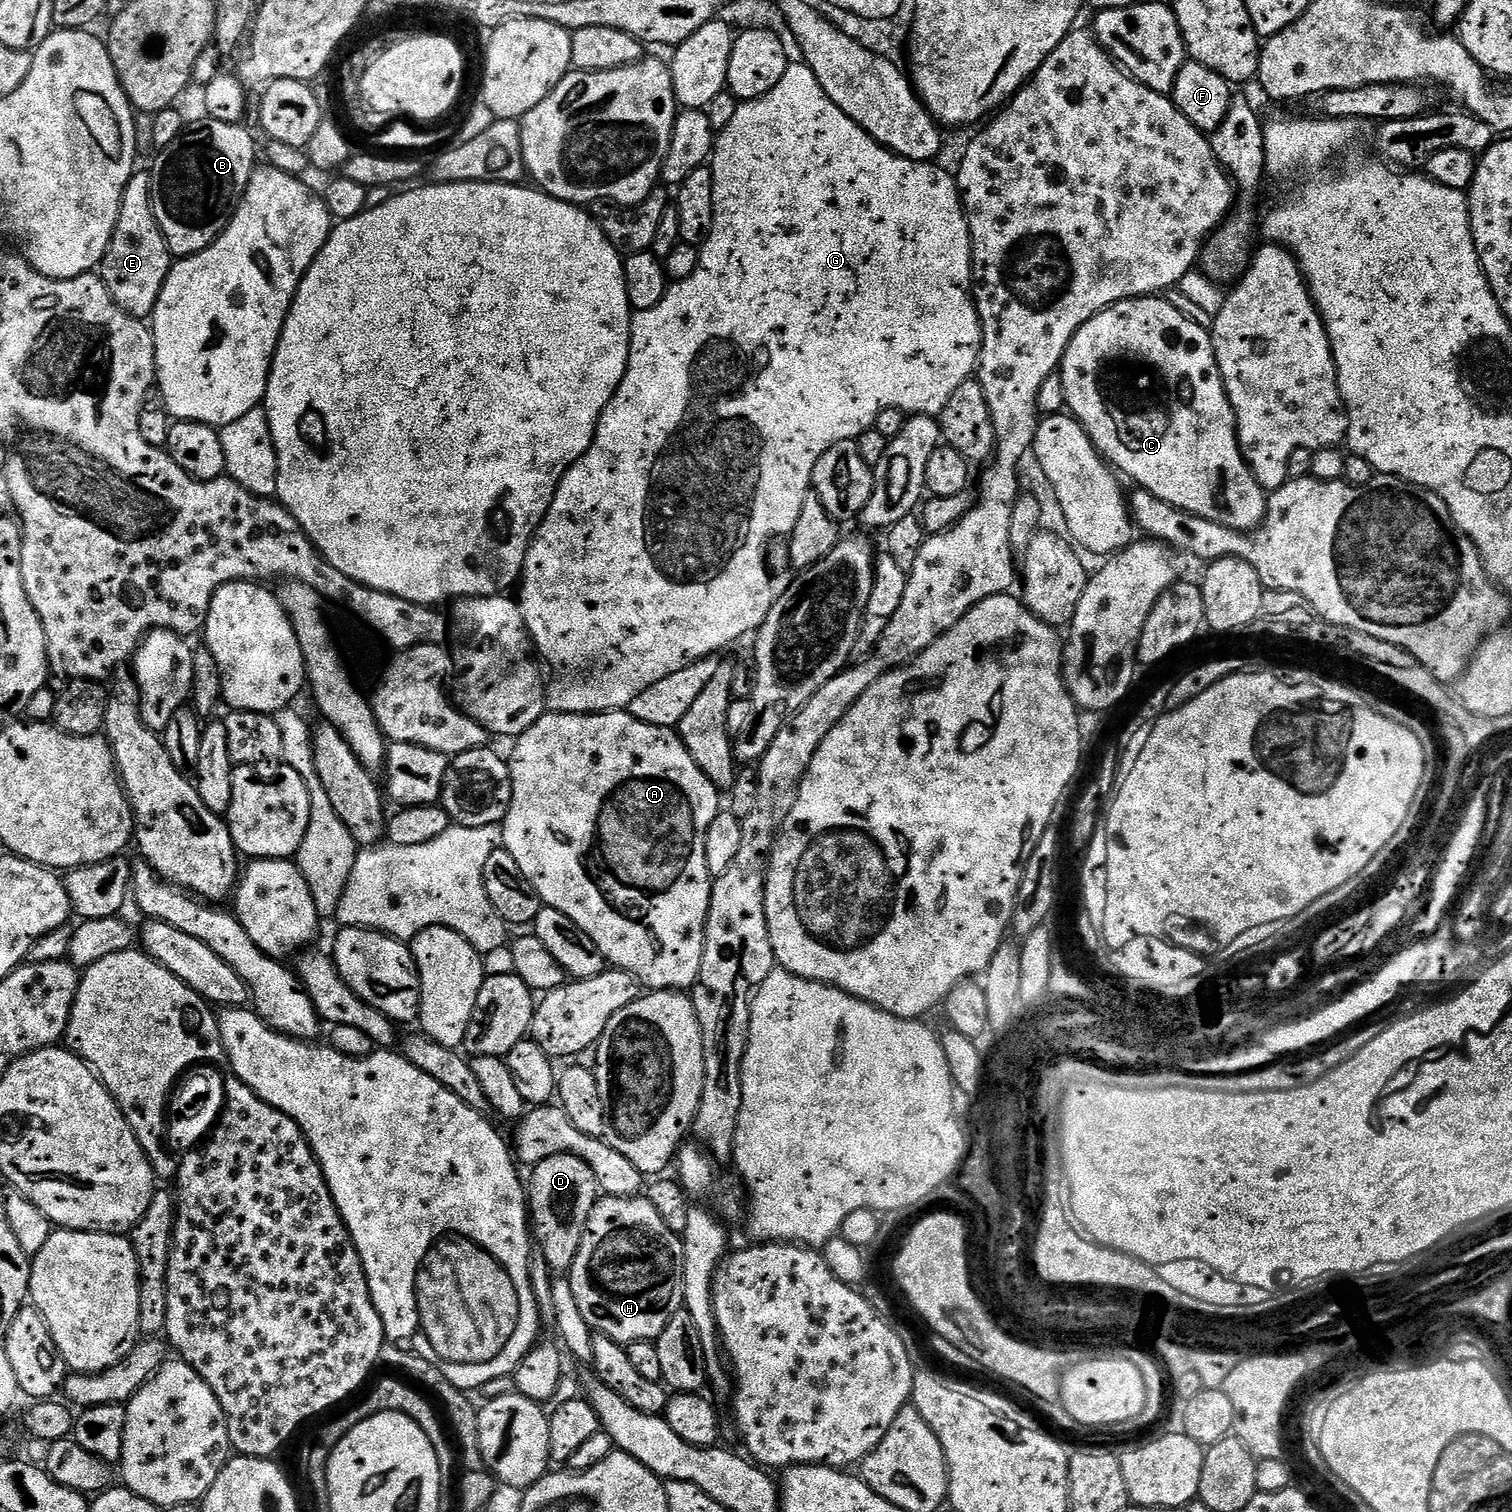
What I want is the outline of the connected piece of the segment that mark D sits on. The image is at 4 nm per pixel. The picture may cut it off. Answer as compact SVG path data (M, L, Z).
M558 1154L538 1162L531 1169L532 1177L526 1180L526 1199L530 1213L530 1232L535 1247L546 1258L546 1266L554 1274L572 1271L574 1258L578 1258L578 1246L582 1246L582 1234L598 1199L596 1175L586 1162L570 1154Z

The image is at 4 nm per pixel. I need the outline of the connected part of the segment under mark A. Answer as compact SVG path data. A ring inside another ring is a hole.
M627 710L614 712L590 712L588 714L566 714L565 712L545 711L520 736L515 737L512 756L507 757L508 769L512 775L512 801L510 810L503 822L504 843L502 847L518 862L518 870L534 886L540 896L541 905L562 910L578 930L594 938L594 946L602 950L605 961L611 967L629 972L639 980L645 989L658 992L688 990L700 977L702 954L704 953L704 927L708 921L708 907L712 897L714 877L706 866L706 830L710 822L722 810L721 793L702 774L700 767L690 758L686 746L680 740L679 731L662 726L646 726L638 722Z

